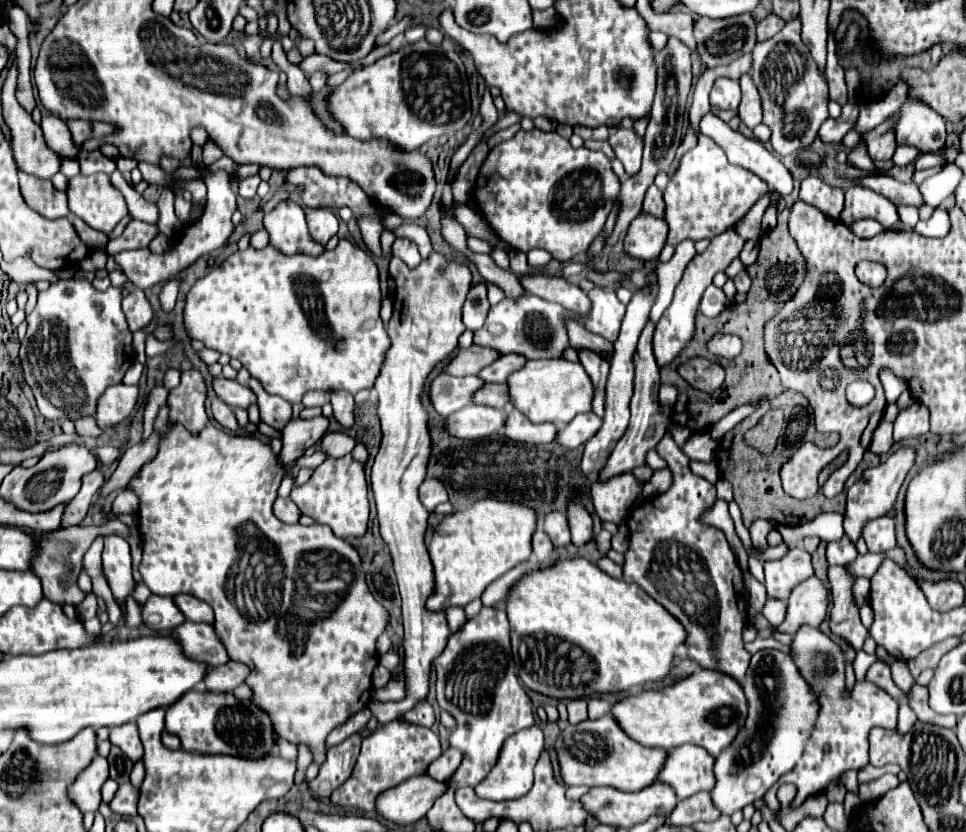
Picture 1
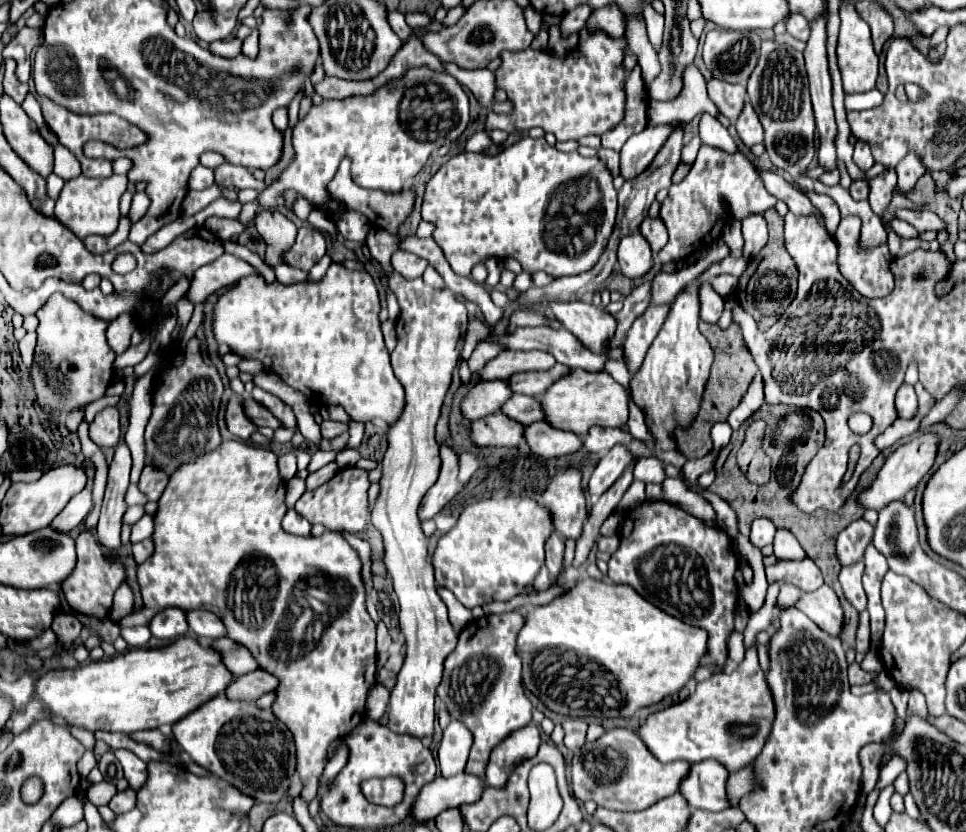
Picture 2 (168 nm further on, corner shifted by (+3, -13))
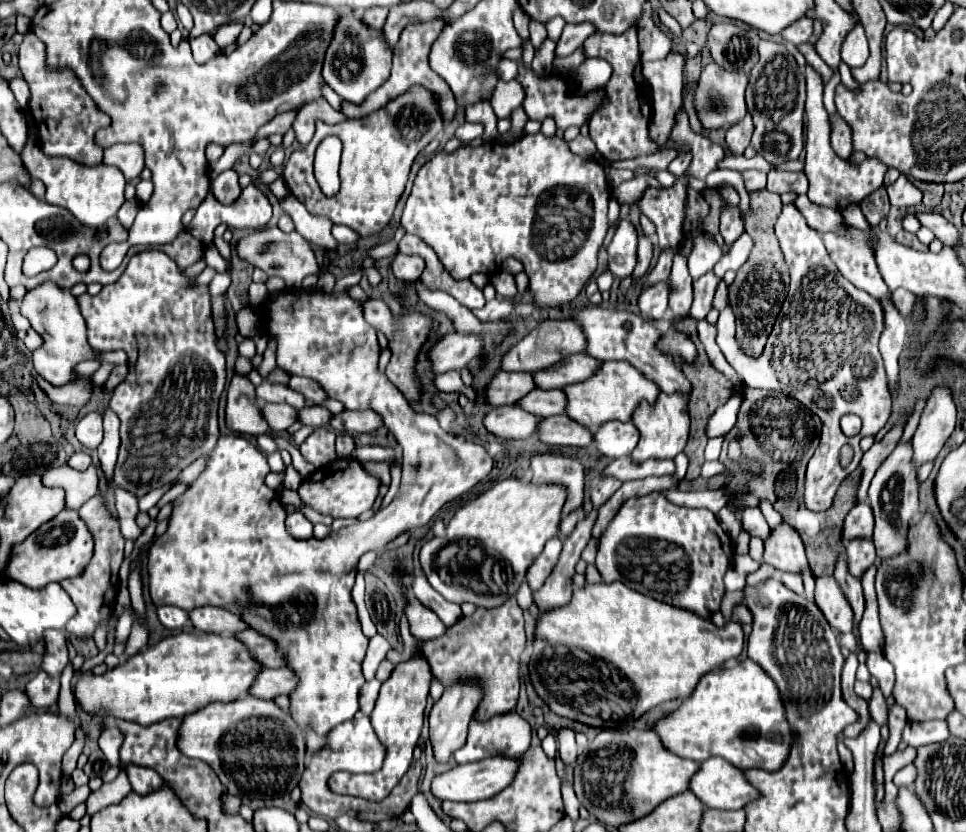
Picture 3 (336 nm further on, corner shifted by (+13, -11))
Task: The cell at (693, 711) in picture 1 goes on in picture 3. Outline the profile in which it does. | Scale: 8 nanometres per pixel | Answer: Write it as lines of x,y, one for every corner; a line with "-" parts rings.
745,658
738,662
736,668
730,670
712,670
710,674
704,674
694,690
694,694
672,714
660,718
654,726
654,732
660,734
664,746
688,760
694,762
704,762
698,758
712,758
712,756
722,756
734,766
748,770
748,768
760,768
760,770
780,770
784,762
788,760
790,752
790,742
794,740
794,730
790,728
786,714
784,714
784,704
782,696
778,692
778,686
770,680
770,676
750,658

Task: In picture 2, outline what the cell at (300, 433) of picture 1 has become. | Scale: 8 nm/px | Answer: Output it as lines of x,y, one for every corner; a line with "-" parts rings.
322,422
322,438
336,438
348,430
348,424
342,422

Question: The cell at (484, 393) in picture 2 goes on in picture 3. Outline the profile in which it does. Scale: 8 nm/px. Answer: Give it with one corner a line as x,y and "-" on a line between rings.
498,372
488,386
488,402
492,406
514,404
534,388
536,384
530,372

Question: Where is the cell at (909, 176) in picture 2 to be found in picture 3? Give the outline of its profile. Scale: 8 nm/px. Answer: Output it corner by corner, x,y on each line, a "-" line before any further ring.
900,174
900,178
894,184
890,184
886,190
890,196
890,204
896,208
910,208
922,202
922,192
912,182
908,182
904,174

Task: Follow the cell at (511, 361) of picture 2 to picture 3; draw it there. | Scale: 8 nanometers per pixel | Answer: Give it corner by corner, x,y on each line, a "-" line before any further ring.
542,320
524,340
520,340
516,346
510,348
508,354
502,358
502,368
510,372
538,372
548,366
554,366
562,362
566,356
574,352
586,350
586,336
582,332
582,326
574,320

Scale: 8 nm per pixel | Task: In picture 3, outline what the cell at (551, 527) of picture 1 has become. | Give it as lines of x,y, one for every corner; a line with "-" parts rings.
552,538
550,542
546,542
542,554
534,560
534,564
530,566
528,576
526,576
526,582
532,590
538,590
544,584
544,580
550,576
550,572
554,570
556,562
558,562
560,550
562,550
562,542
558,538

